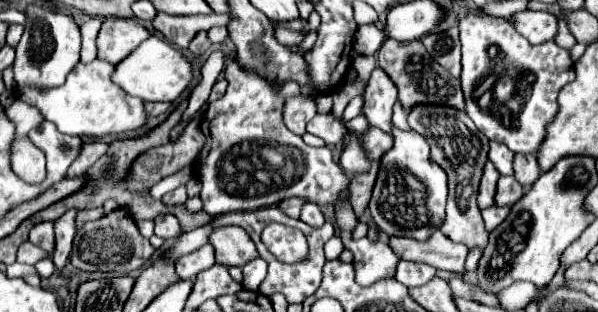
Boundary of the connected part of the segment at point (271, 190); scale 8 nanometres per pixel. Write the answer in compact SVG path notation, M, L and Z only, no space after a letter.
M232 57L226 61L226 81L228 89L224 97L210 103L202 117L206 145L198 159L198 175L204 211L210 215L256 211L274 207L290 197L302 197L308 203L334 211L338 195L340 191L348 191L350 179L332 159L328 147L306 145L282 121L284 99L296 95L300 85L288 81L276 91L262 77L242 71L238 59Z

